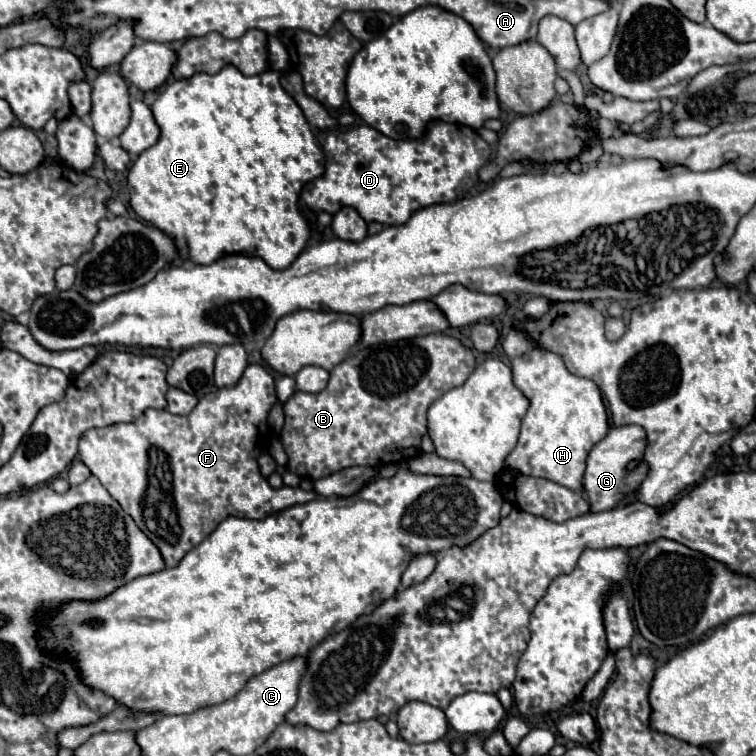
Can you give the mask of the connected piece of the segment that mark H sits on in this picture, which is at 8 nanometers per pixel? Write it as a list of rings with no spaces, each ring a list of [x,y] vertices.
[[[540,347],[512,359],[512,381],[528,397],[530,407],[522,419],[518,443],[506,457],[506,467],[582,491],[586,455],[608,433],[600,389],[590,379],[572,375],[558,355]]]

